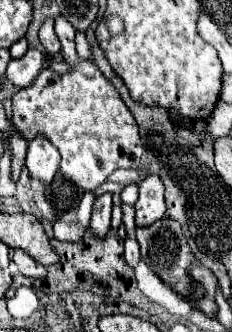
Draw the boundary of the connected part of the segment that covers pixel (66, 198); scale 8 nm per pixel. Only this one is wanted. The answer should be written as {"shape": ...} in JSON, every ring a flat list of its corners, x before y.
{"shape":[[57,172,55,180,45,190,45,198,55,206,55,210,59,210,59,214,65,214,67,210,77,208,81,196,83,196,81,188,75,188,73,184,69,184,69,180,61,176,61,172]]}

